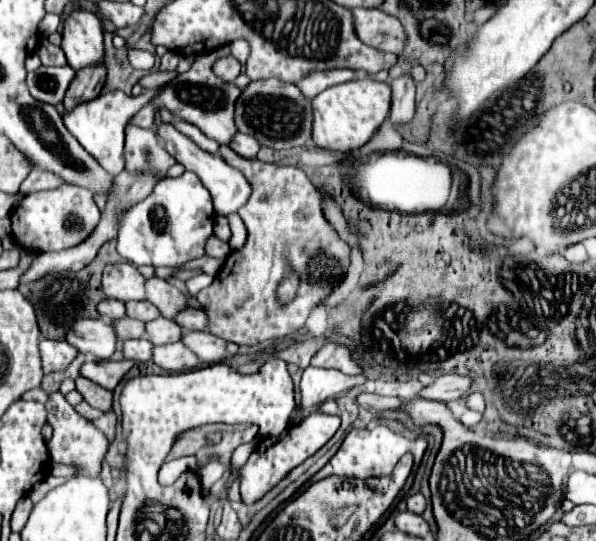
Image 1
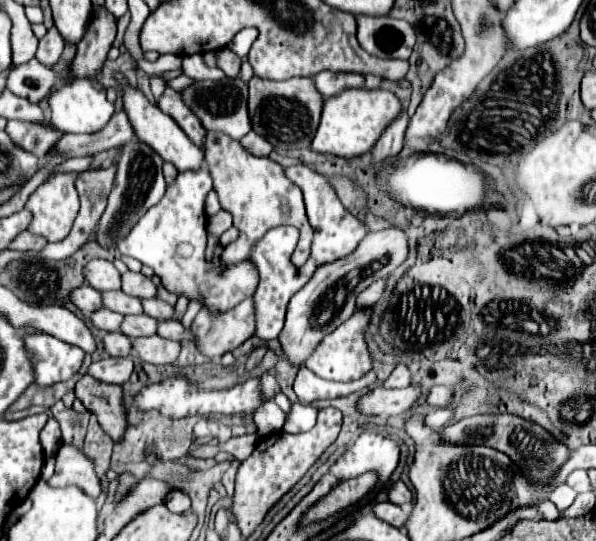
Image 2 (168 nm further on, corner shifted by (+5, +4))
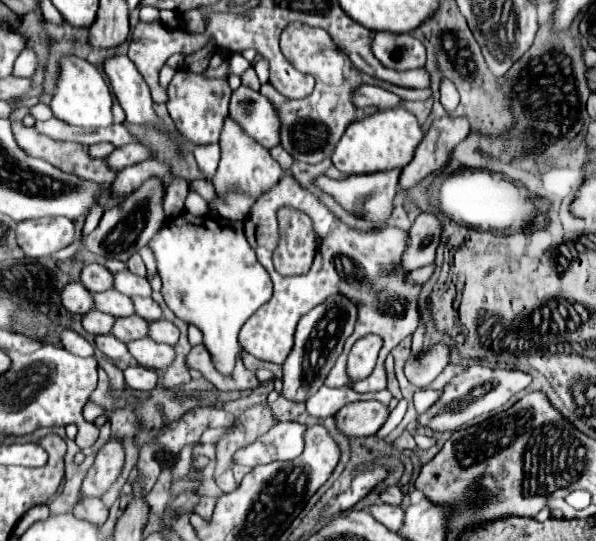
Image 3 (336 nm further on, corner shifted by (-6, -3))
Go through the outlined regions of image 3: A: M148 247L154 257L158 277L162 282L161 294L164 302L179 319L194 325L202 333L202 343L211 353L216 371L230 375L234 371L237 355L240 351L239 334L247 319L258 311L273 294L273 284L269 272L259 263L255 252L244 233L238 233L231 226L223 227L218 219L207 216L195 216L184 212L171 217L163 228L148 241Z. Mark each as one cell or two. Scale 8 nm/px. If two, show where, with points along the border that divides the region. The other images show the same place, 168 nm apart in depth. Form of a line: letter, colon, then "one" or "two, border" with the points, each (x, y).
A: one

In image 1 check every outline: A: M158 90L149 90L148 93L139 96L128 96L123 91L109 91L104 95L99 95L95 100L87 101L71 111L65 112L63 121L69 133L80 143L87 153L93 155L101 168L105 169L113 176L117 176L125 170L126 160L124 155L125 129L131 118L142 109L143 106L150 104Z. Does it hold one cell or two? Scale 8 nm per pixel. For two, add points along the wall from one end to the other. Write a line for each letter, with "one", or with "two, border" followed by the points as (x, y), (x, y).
A: one

